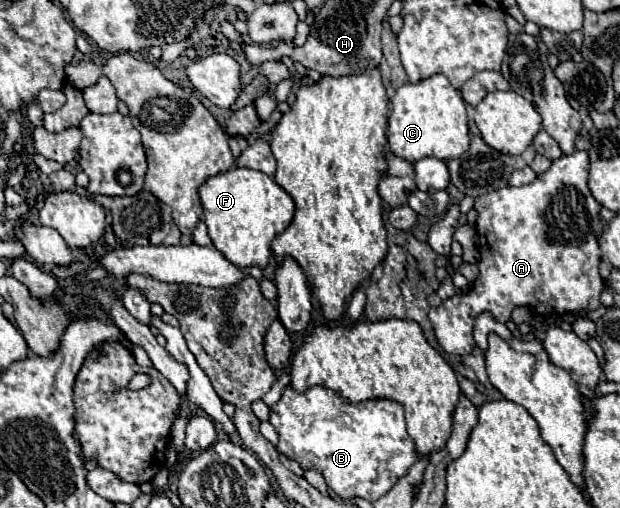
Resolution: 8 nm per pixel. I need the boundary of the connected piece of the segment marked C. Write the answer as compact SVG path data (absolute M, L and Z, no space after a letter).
M434 74L416 84L408 82L400 86L390 100L392 110L388 116L388 146L390 150L408 162L432 156L442 162L460 158L470 146L466 102L460 90L456 90L444 74Z

